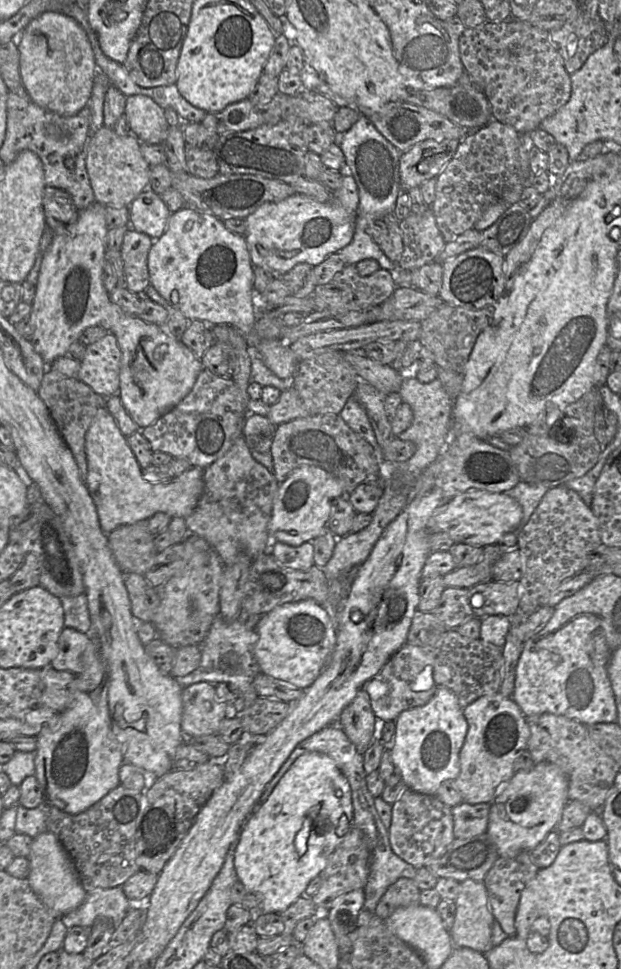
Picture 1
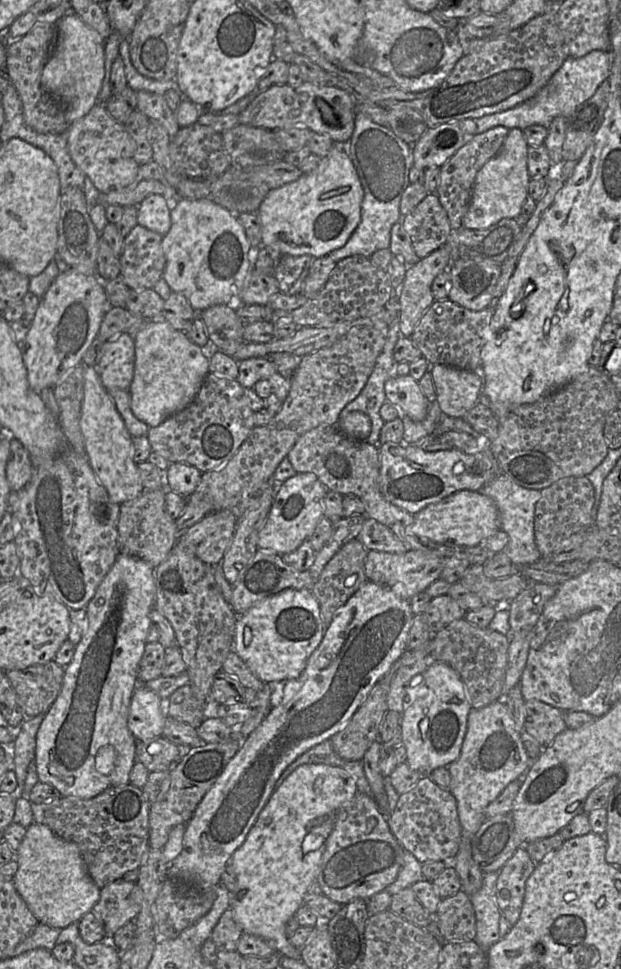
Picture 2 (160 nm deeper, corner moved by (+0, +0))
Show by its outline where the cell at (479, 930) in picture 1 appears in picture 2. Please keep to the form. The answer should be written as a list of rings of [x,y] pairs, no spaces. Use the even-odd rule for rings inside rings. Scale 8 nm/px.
[[[502,699],[470,711],[460,756],[448,765],[451,777],[449,791],[456,800],[461,825],[461,841],[453,865],[461,881],[461,890],[468,896],[476,893],[483,883],[484,873],[472,857],[471,841],[487,819],[486,807],[509,783],[525,775],[532,761],[524,747],[524,735],[516,729],[509,708]]]

